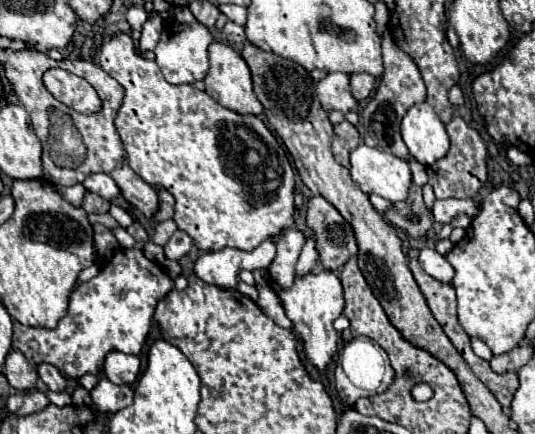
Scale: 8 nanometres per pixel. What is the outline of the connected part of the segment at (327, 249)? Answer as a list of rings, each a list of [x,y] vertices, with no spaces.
[[[312,196],[306,202],[306,226],[316,240],[318,262],[324,270],[338,272],[338,268],[358,254],[352,226],[322,196]]]

